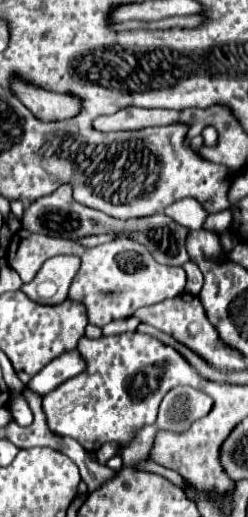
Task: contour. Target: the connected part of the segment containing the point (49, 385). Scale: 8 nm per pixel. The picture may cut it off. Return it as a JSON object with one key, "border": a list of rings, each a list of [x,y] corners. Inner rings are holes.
{"border":[[[76,349],[68,351],[68,353],[52,359],[52,363],[46,365],[42,371],[38,371],[38,375],[34,375],[34,379],[30,379],[30,383],[26,387],[30,391],[34,391],[36,395],[44,397],[46,393],[56,389],[66,379],[82,373],[84,367],[86,365],[84,365],[84,359],[80,357],[80,353]]]}

